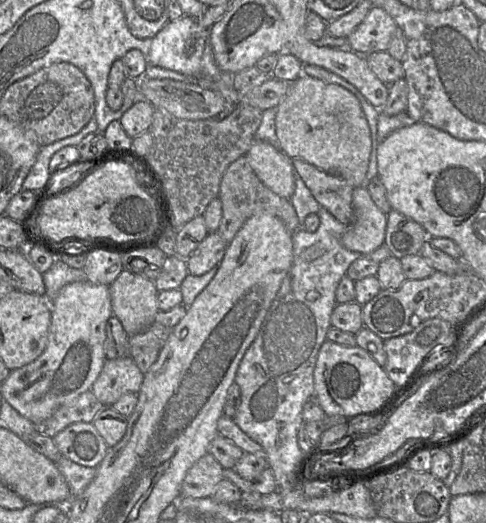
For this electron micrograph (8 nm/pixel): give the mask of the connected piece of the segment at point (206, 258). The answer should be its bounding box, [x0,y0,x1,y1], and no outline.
[186,232,228,276]

